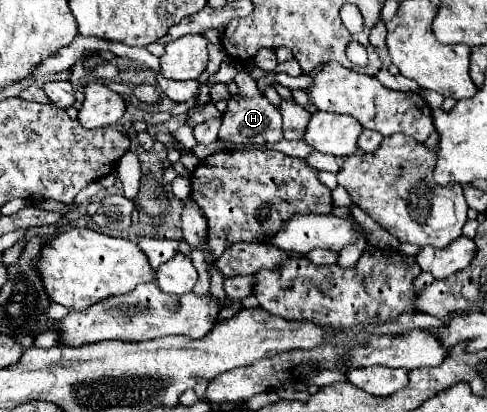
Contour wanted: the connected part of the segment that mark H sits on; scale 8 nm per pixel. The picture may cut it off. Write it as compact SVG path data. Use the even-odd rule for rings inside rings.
M240 71L234 77L234 83L238 85L238 93L230 95L228 99L228 107L224 111L222 117L222 127L220 127L220 139L226 141L234 141L234 143L278 143L284 139L282 133L282 115L278 111L278 107L274 107L266 95L262 95L256 87L256 81Z

